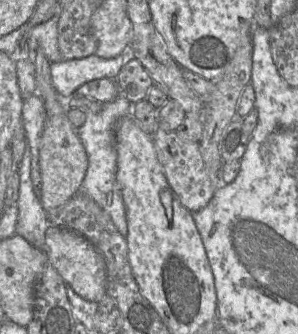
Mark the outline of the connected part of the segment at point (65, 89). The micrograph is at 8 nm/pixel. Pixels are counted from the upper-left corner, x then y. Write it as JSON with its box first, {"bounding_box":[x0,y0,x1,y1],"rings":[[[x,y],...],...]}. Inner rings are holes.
{"bounding_box":[51,46,135,98],"rings":[[[131,46],[114,58],[91,55],[81,59],[51,63],[51,76],[57,92],[66,98],[84,83],[101,78],[117,79],[123,65],[135,59]]]}

